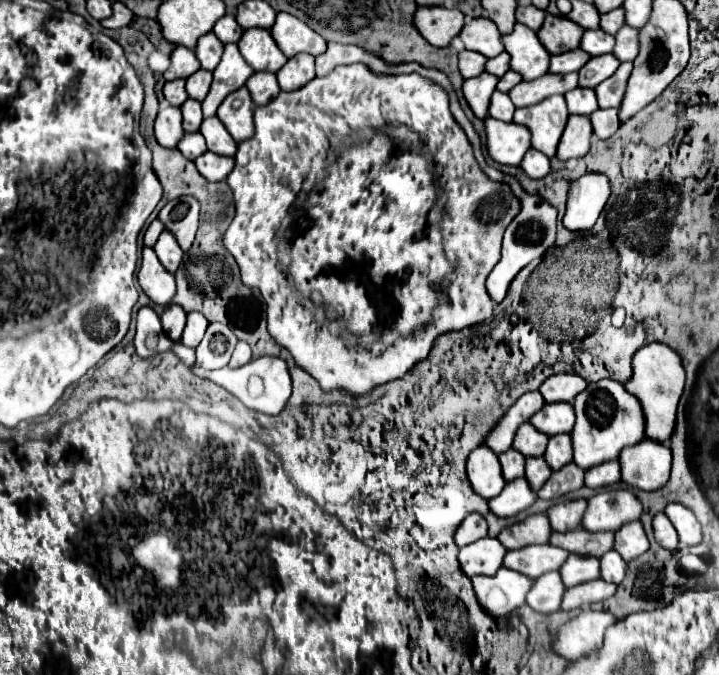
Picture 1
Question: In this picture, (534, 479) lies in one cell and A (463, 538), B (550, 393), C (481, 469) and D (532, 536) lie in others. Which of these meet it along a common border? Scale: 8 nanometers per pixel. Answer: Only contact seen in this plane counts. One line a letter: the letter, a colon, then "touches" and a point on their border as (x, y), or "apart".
A: apart
B: apart
C: apart
D: apart

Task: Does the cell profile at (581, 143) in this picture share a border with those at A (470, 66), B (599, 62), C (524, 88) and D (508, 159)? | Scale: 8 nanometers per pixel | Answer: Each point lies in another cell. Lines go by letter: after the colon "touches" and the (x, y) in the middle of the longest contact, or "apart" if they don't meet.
A: apart
B: apart
C: apart
D: apart

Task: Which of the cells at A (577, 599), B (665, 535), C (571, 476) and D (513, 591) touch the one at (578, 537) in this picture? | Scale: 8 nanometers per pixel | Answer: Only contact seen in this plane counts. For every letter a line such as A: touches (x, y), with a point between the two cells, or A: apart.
A: apart
B: apart
C: apart
D: apart

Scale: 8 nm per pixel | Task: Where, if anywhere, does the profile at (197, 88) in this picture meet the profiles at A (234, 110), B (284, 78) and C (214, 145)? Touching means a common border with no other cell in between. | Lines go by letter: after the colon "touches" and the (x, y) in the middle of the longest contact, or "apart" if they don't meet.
A: apart
B: apart
C: apart

